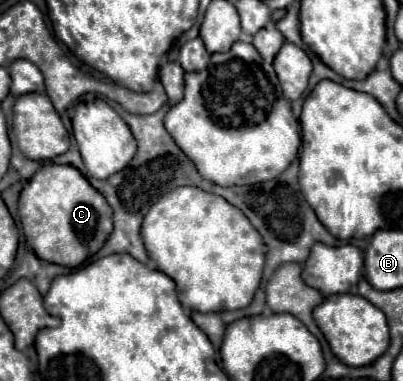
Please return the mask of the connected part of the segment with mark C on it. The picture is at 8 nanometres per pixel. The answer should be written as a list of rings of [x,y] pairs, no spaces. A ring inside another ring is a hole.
[[[48,163],[34,173],[20,193],[18,215],[34,253],[62,267],[78,267],[94,255],[112,233],[112,207],[72,165]]]

